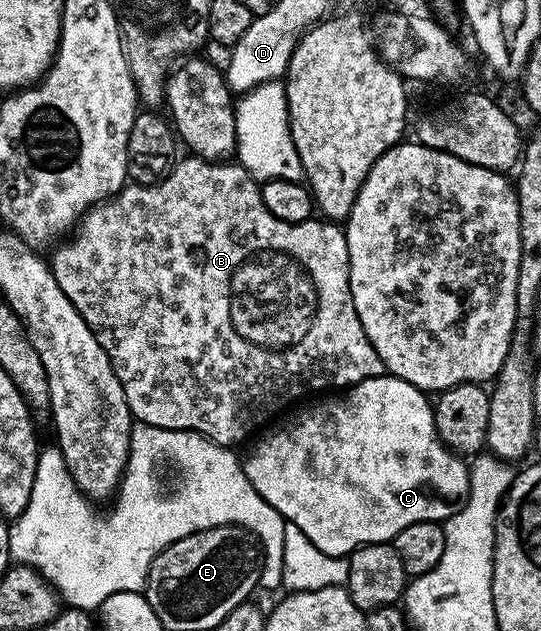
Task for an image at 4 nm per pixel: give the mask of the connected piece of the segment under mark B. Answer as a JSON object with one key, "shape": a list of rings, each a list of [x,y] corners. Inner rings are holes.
{"shape":[[[192,155],[186,159],[180,159],[174,170],[159,184],[128,183],[116,196],[110,196],[107,200],[99,201],[94,208],[88,208],[69,238],[64,239],[49,256],[51,273],[57,278],[61,290],[65,290],[65,298],[73,302],[81,318],[85,318],[89,330],[93,330],[97,342],[101,342],[117,374],[117,382],[121,382],[121,390],[125,390],[125,402],[132,417],[140,424],[199,432],[208,436],[214,444],[236,446],[250,432],[258,433],[258,428],[266,420],[273,419],[282,408],[290,409],[296,402],[302,401],[306,392],[319,394],[327,389],[347,390],[352,384],[384,375],[381,358],[377,350],[373,350],[361,326],[361,318],[357,318],[357,310],[353,306],[346,231],[338,223],[323,218],[312,218],[300,224],[273,218],[273,214],[265,210],[265,202],[259,193],[260,185],[238,162],[216,162]],[[314,312],[311,325],[302,328],[298,320],[307,320]],[[263,316],[267,320],[280,316],[284,320],[283,332],[279,328],[263,329]]]}

